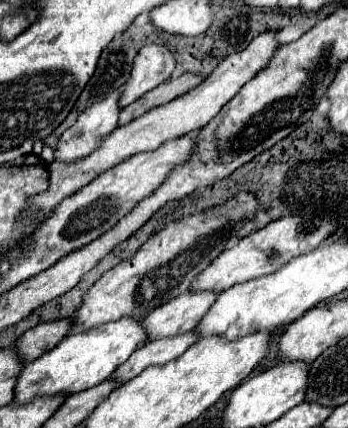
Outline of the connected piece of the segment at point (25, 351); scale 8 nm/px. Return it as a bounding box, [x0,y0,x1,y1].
[16,319,72,361]

